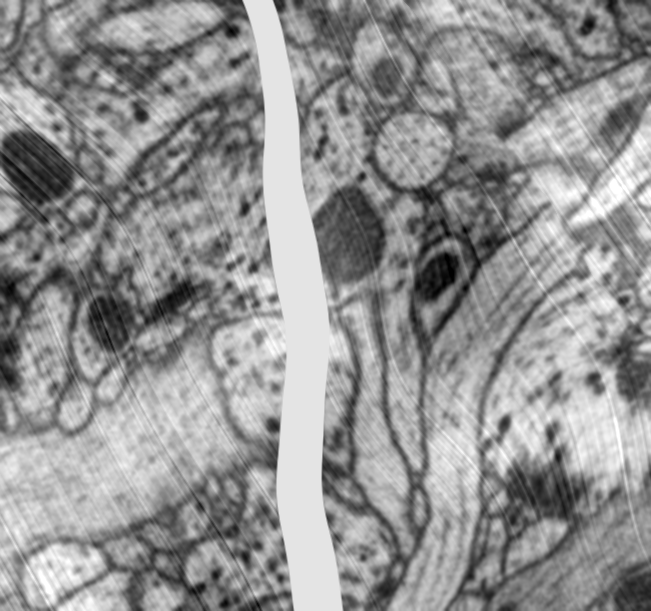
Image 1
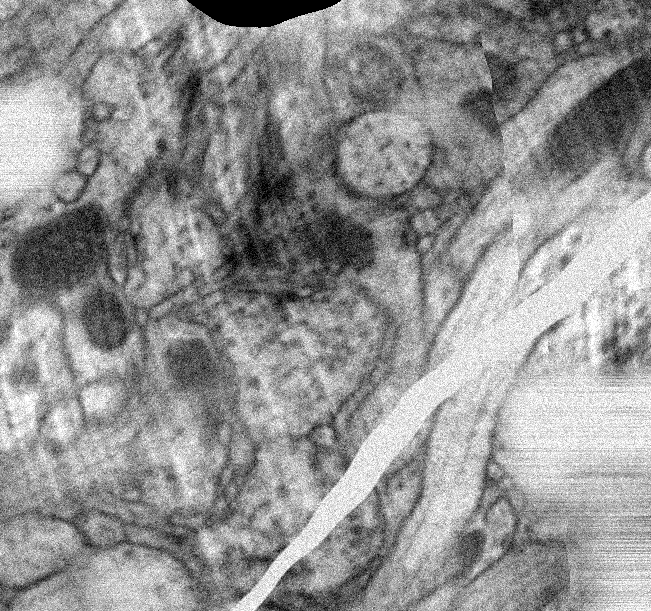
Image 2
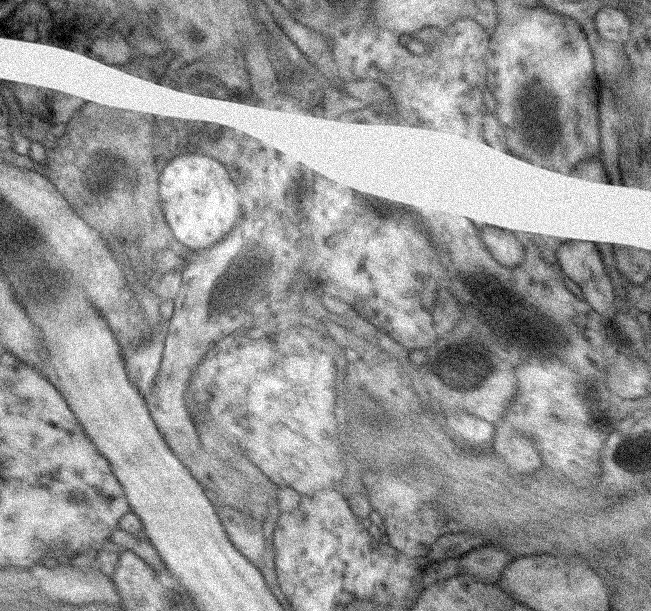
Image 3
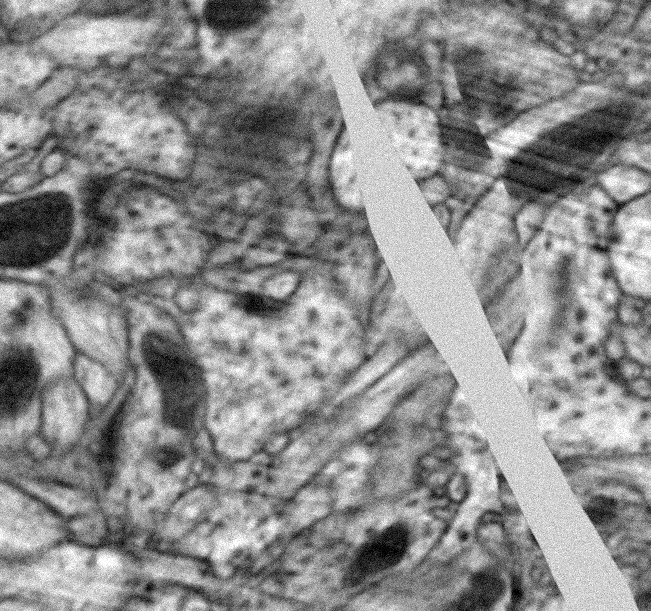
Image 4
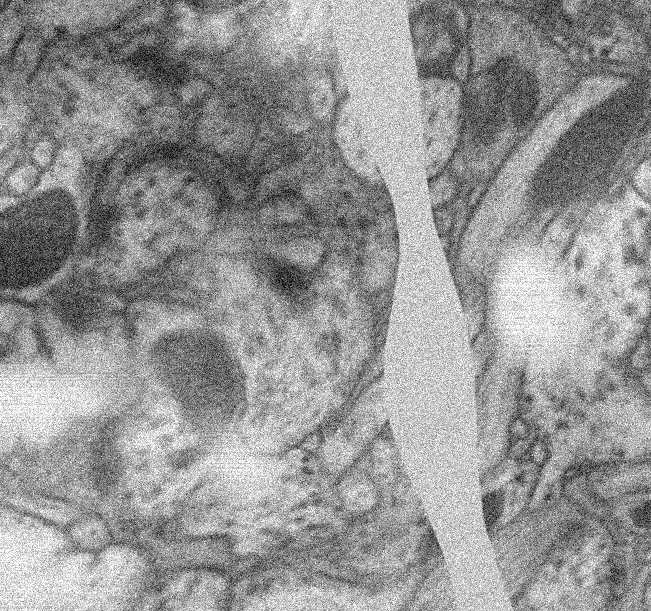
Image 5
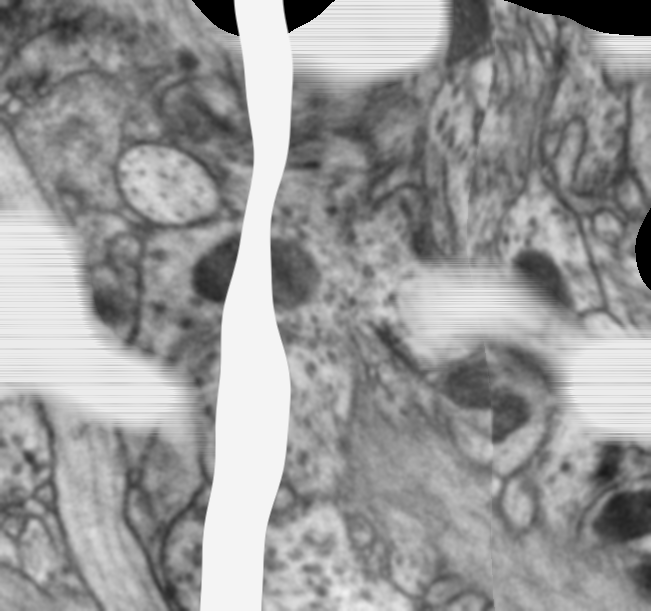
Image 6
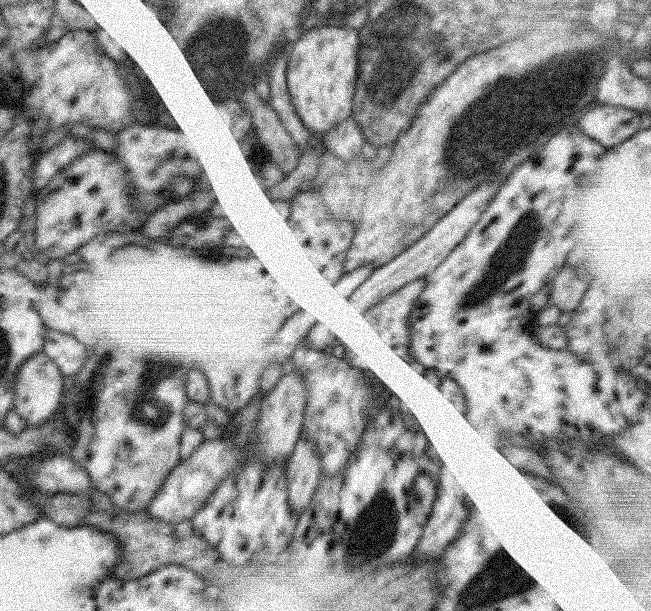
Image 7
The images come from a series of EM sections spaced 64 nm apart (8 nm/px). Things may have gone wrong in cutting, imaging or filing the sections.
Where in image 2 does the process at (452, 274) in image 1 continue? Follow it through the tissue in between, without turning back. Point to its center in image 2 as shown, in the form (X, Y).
(442, 290)

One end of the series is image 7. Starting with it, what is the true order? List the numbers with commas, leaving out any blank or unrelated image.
7, 4, 5, 2, 3, 6, 1

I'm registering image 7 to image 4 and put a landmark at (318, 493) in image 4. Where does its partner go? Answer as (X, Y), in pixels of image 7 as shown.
(311, 442)

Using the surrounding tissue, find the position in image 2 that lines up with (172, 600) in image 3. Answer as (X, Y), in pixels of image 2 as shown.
(475, 541)

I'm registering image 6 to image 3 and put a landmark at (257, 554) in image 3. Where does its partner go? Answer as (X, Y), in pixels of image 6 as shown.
(148, 536)

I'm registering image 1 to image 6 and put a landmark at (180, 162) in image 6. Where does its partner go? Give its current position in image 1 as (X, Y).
(400, 125)

